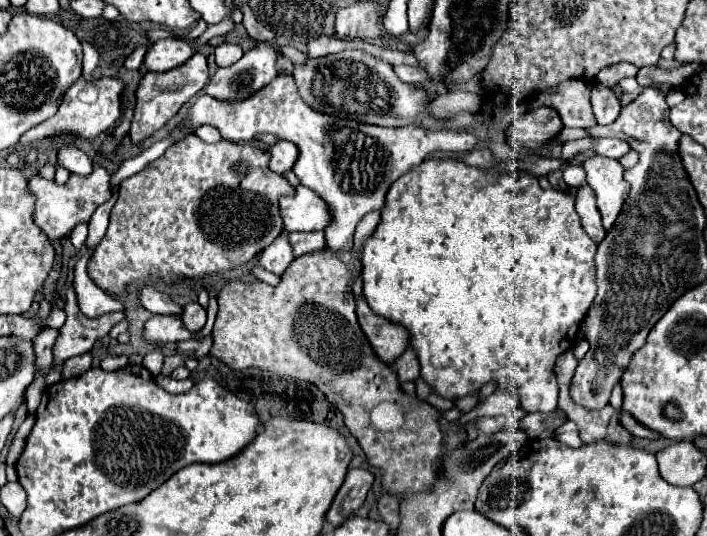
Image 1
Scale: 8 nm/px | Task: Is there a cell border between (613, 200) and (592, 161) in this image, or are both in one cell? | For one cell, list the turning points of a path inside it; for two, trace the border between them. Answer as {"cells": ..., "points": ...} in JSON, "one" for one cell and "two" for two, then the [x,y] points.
{"cells":"one","points":[[595,175]]}

